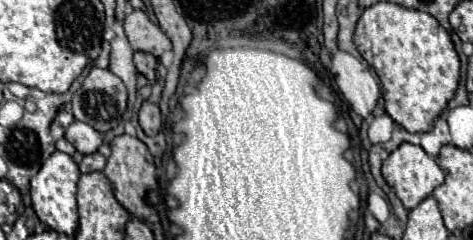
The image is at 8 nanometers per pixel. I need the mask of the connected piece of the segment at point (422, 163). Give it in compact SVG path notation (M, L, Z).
M401 144L397 150L393 150L387 160L383 162L383 178L387 180L387 184L395 190L395 194L399 196L399 200L403 202L403 206L407 210L415 208L421 200L425 200L427 196L431 196L431 192L443 184L445 180L445 172L439 168L439 164L435 162L433 156L429 156L421 146L415 144Z

